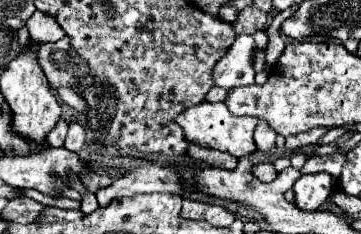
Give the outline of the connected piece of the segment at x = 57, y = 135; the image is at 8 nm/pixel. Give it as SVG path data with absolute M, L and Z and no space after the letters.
M59 120L59 124L49 132L47 142L49 142L49 146L59 148L59 146L63 146L65 136L67 136L67 122L65 122L65 120Z

